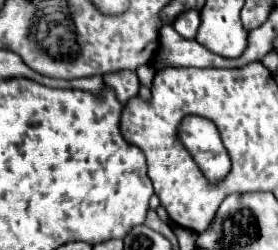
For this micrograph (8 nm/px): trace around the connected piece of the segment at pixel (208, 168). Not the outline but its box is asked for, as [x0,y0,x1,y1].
[179,115,231,183]

